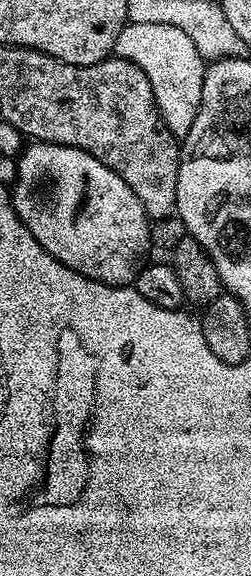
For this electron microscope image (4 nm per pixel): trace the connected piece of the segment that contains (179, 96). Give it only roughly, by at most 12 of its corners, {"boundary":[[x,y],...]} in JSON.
{"boundary":[[127,22],[113,55],[148,74],[163,124],[186,137],[208,67],[174,25]]}

